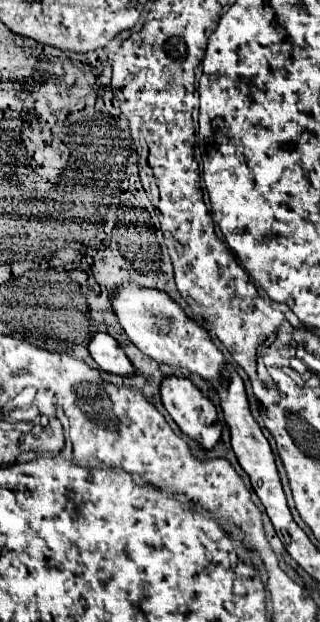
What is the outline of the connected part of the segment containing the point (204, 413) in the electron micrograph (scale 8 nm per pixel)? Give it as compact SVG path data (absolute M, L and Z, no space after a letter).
M165 377L161 383L161 401L167 413L173 417L173 421L179 425L179 429L187 437L195 439L201 445L201 449L211 451L221 441L221 423L219 423L215 405L207 397L203 397L203 393L189 379Z

